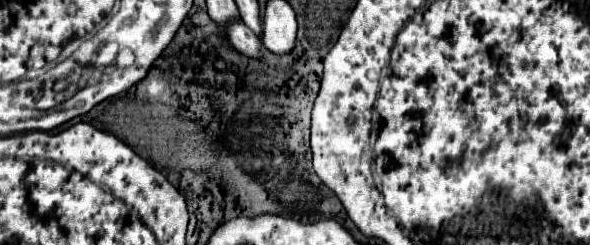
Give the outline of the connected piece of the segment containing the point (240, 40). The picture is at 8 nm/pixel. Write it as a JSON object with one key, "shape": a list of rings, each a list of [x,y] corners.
{"shape":[[[240,18],[230,20],[226,32],[228,32],[228,38],[230,38],[230,42],[234,44],[234,48],[238,52],[242,52],[242,54],[246,54],[250,58],[260,56],[260,40],[258,40],[258,36],[246,24],[242,24]]]}

